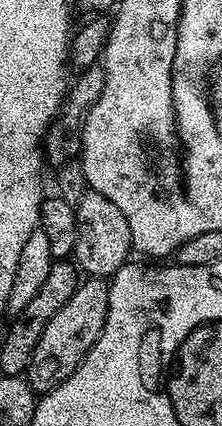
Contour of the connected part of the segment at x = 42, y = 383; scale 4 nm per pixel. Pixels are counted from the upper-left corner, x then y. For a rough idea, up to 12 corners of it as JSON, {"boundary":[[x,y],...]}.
{"boundary":[[86,278],[56,310],[26,379],[50,392],[103,332],[109,283]]}

